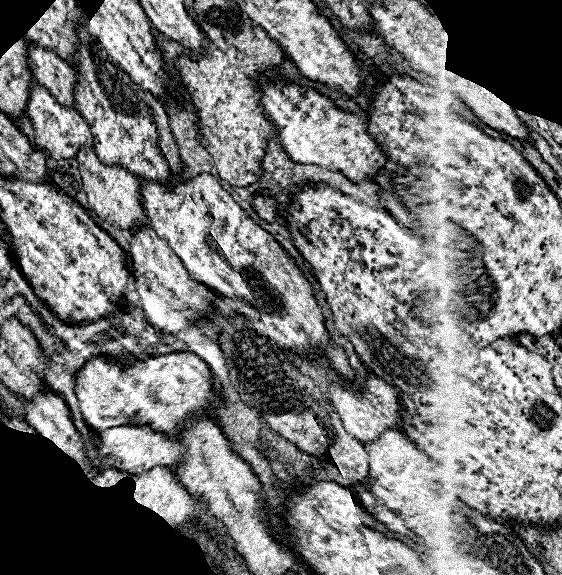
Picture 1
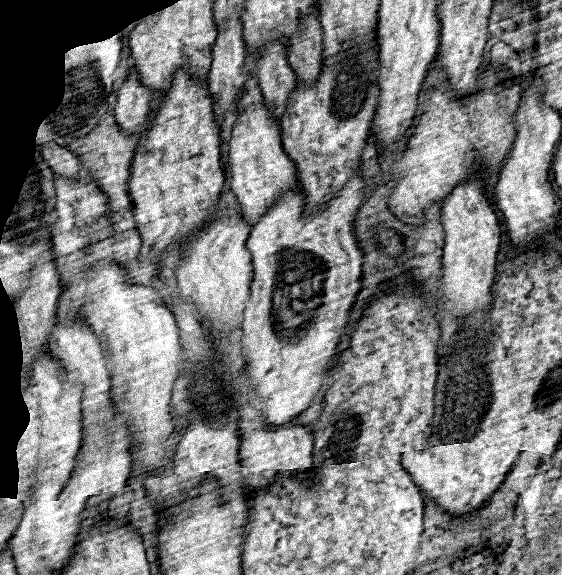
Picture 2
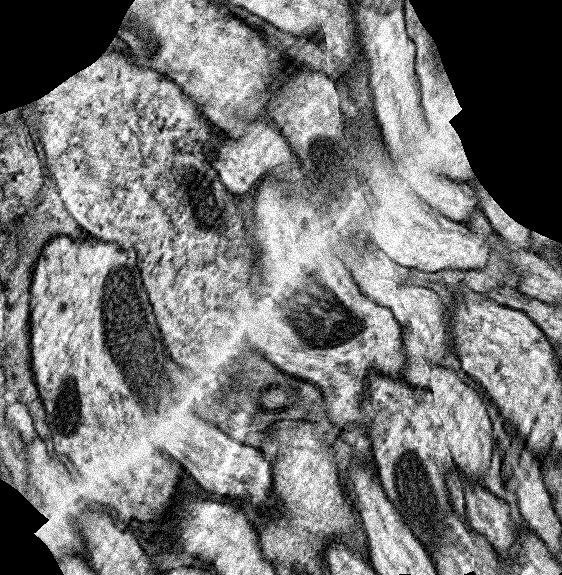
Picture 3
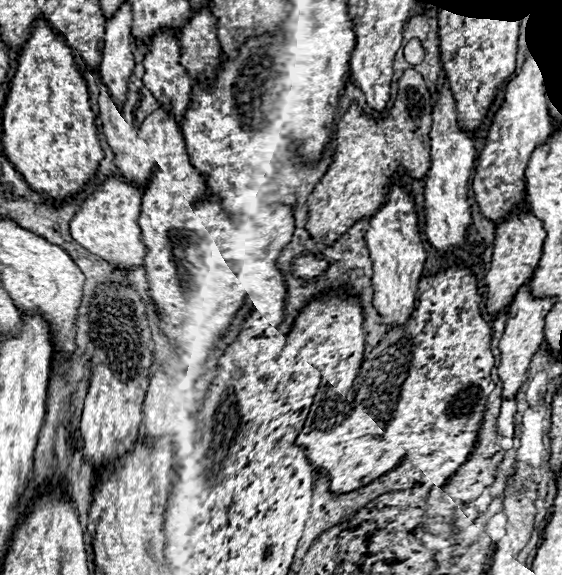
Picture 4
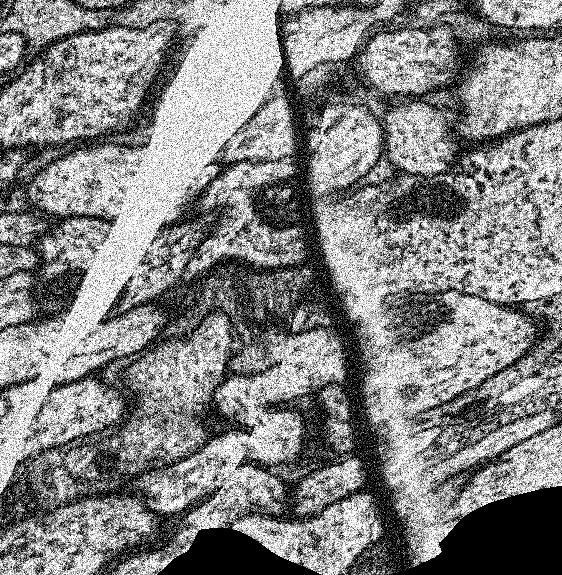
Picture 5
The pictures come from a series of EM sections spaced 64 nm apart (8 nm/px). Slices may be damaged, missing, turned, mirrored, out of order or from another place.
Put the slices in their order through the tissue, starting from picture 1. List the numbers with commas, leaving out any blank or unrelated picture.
1, 4, 3, 2, 5

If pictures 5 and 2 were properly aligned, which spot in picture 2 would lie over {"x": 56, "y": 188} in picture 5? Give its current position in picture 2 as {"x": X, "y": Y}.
{"x": 251, "y": 141}

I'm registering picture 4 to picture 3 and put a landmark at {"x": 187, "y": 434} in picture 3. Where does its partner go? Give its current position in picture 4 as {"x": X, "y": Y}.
{"x": 391, "y": 297}

